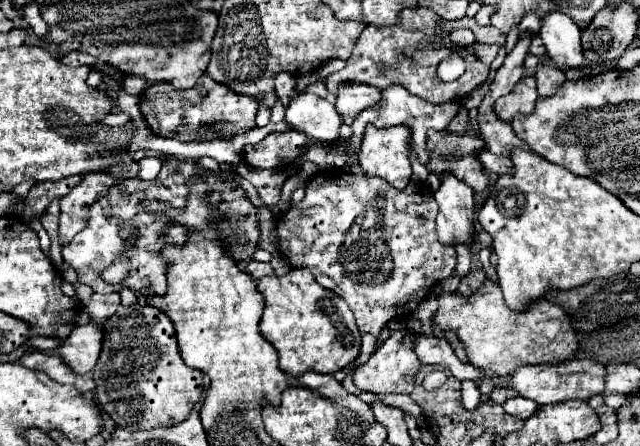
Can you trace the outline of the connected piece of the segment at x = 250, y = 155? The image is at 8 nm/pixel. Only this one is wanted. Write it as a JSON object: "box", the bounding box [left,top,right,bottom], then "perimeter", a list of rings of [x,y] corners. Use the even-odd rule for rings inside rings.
{"box":[245,131,307,169],"perimeter":[[[301,131],[269,133],[261,143],[245,147],[245,163],[259,169],[285,169],[299,157],[307,135]]]}

